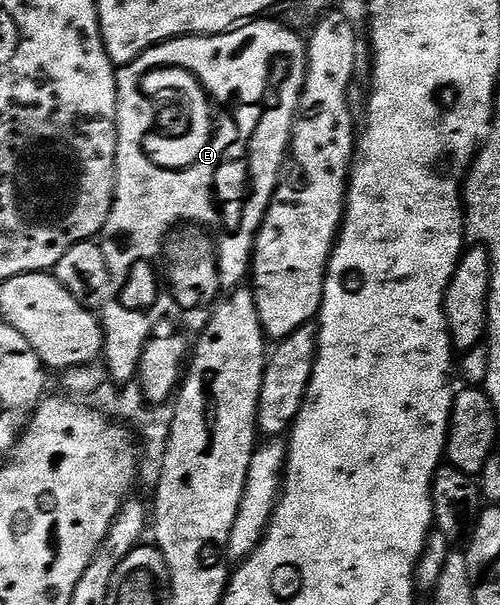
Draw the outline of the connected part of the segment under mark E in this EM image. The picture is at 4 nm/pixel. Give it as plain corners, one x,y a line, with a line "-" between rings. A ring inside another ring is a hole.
251,19
224,33
209,35
187,35
173,37
161,45
144,51
130,65
117,70
118,78
118,142
116,143
116,183
114,184
114,206
108,215
108,223
100,234
104,259
108,263
110,278
114,284
114,295
100,310
102,339
104,342
104,364
111,382
130,383
138,372
138,360
142,349
150,340
158,321
165,317
182,317
186,329
201,331
210,321
210,314
223,297
234,292
247,280
252,265
254,239
258,228
266,218
266,212
274,193
278,190
278,179
284,172
286,158
290,152
290,139
294,136
294,117
298,104
302,102
302,88
306,78
306,47
295,30
281,25
273,19

